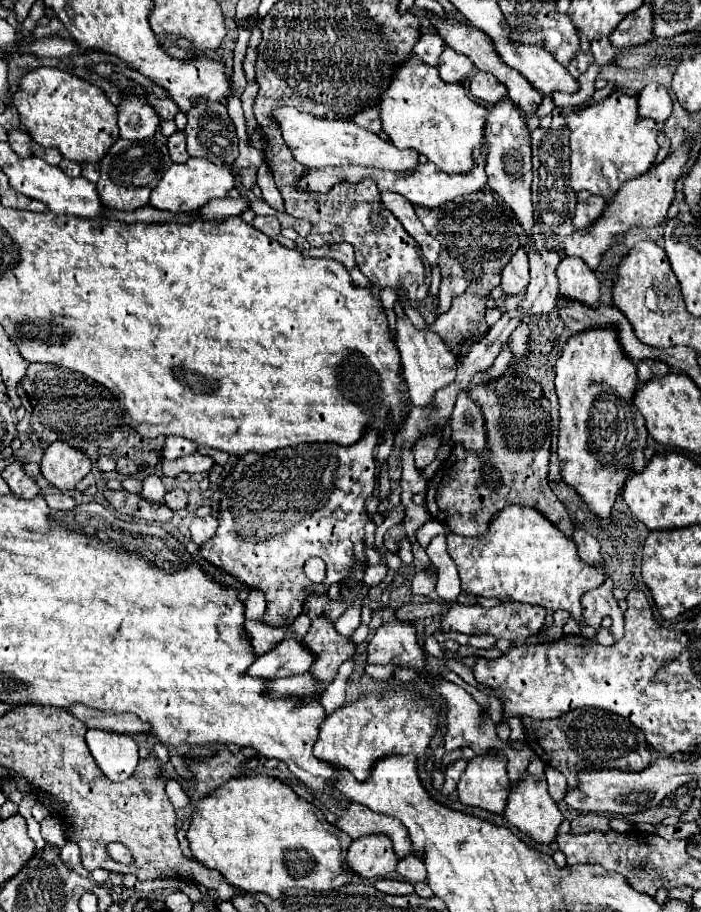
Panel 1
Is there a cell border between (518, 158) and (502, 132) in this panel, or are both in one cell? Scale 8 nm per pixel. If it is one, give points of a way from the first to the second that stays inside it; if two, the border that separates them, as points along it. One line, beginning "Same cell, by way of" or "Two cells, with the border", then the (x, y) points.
Same cell, by way of (506, 147)

